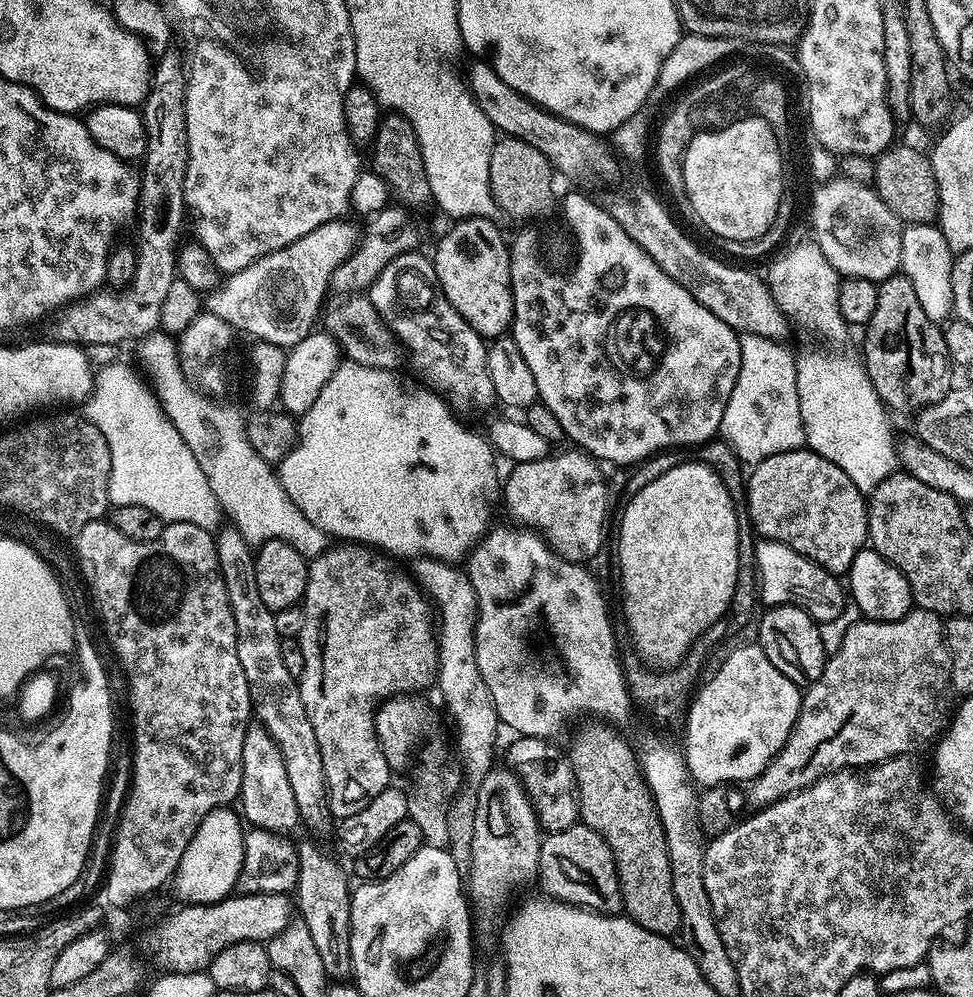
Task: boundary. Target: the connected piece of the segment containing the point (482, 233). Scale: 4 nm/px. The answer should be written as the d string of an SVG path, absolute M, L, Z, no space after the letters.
M469 216L467 219L457 219L456 224L444 237L440 240L440 249L434 255L434 263L436 266L436 284L439 291L443 292L445 298L450 302L450 306L454 306L454 310L458 310L458 314L462 314L462 318L471 326L478 335L485 338L495 338L505 335L506 330L512 327L512 279L510 278L510 258L506 254L506 236L502 231L501 225L488 221L486 218L478 218L477 216Z

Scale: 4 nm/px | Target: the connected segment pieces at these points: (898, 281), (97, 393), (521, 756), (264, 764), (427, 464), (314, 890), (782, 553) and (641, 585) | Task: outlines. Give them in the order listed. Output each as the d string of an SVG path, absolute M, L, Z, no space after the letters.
M897 274L879 281L878 306L874 309L874 315L870 317L870 322L863 332L864 356L862 355L862 363L885 408L889 410L905 408L906 411L915 413L917 410L923 410L929 408L931 404L938 403L942 398L946 398L948 392L952 391L954 365L948 359L944 333L941 325L928 318L925 311L922 310L917 293L911 286L910 278L903 274Z
M108 364L100 373L95 373L92 394L83 405L82 412L90 423L104 432L106 442L110 446L112 469L108 475L108 498L113 505L146 506L163 521L174 524L190 522L194 526L209 530L221 527L220 503L210 490L210 482L206 482L206 474L202 474L202 466L198 466L198 458L190 454L190 446L186 446L182 434L174 430L174 426L164 414L164 409L126 365Z
M520 736L509 746L506 760L507 767L511 768L522 782L540 820L541 829L545 833L561 832L580 820L580 797L576 789L576 772L572 769L572 761L565 753L563 756L552 744L555 743L542 736Z
M259 726L249 727L244 735L242 786L238 804L244 807L243 819L251 827L267 832L288 834L292 827L301 823L298 806L294 802L294 790L290 790L290 782L286 779L286 765L282 762L282 754L278 754L274 738L270 738L268 731Z
M349 359L339 364L314 406L299 417L295 444L278 464L280 481L294 506L340 542L373 544L396 556L463 561L490 528L487 492L496 484L497 453L481 433L471 432L448 409L443 395L404 392L396 376L395 371L371 369Z
M312 840L297 843L299 854L299 880L295 893L297 911L302 922L313 935L314 946L321 955L326 976L334 980L345 979L352 969L349 952L350 910L352 909L352 888L341 866Z
M761 539L756 548L756 568L760 571L760 596L765 605L793 604L804 608L817 622L838 618L846 605L846 588L833 573L819 568L813 560L807 560L790 546L773 540Z
M695 462L696 464L673 463L662 478L650 482L648 488L631 497L632 504L624 508L624 537L620 540L620 556L624 559L624 569L620 572L620 580L624 583L624 616L628 619L628 628L636 639L635 651L645 661L657 660L660 666L675 666L683 660L691 648L692 643L703 636L707 628L713 624L719 624L725 618L732 599L736 596L736 537L740 534L740 524L736 521L736 504L724 485L725 477L717 472L715 467L708 462Z

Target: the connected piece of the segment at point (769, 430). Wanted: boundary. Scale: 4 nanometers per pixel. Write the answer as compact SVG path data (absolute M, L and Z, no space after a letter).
M743 333L740 336L740 364L738 381L731 391L719 435L735 450L737 459L744 465L755 467L774 454L801 449L807 441L802 422L801 407L798 405L796 359L782 342L760 335Z

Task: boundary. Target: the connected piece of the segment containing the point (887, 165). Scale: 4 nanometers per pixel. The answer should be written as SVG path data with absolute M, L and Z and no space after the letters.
M899 144L875 157L873 181L876 192L905 225L932 224L940 211L940 199L931 159L908 144Z

